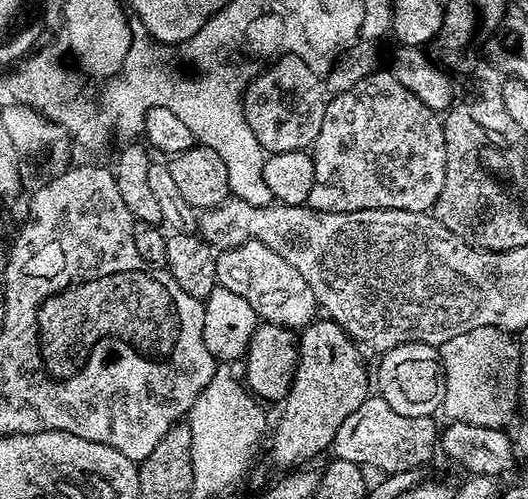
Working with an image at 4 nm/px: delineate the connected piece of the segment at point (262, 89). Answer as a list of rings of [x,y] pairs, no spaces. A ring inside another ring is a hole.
[[[286,54],[274,61],[263,70],[248,86],[245,87],[245,115],[247,124],[251,124],[251,132],[269,154],[279,152],[295,152],[296,150],[309,150],[313,141],[319,136],[325,119],[325,104],[327,90],[323,85],[323,78],[318,71],[313,70],[305,63],[304,58],[297,58],[293,54]]]

